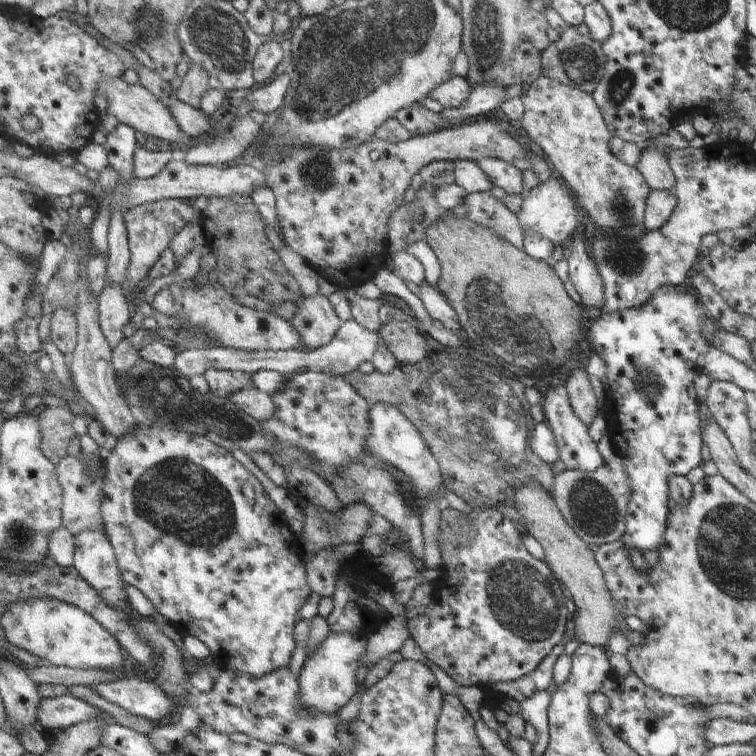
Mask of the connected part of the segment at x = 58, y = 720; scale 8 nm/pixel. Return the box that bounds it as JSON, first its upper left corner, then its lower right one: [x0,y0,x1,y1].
[36,694,108,735]

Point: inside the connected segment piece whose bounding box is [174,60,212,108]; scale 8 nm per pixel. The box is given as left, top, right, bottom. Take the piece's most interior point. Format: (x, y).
(195, 84)

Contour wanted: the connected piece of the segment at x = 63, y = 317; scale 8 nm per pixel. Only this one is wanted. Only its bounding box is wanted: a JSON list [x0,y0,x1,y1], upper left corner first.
[50,305,78,354]

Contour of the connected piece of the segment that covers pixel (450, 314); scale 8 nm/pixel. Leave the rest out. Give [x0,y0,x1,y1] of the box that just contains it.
[418,281,462,332]

